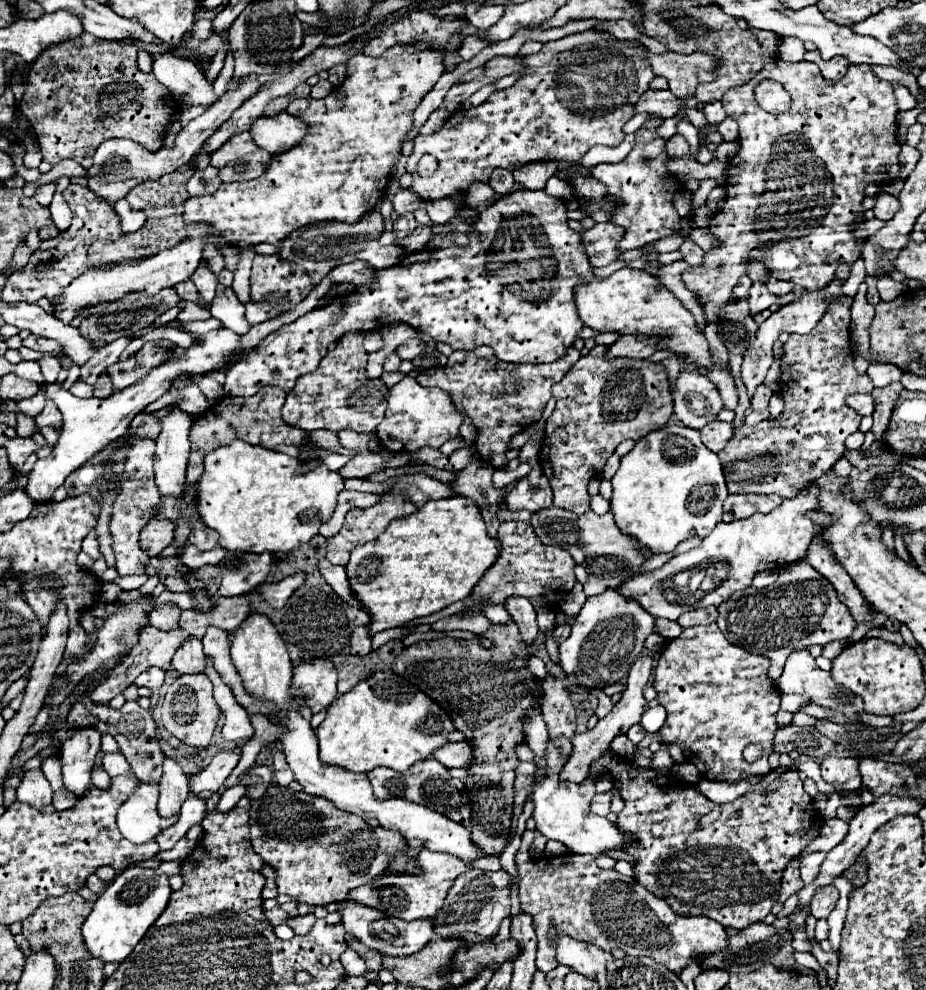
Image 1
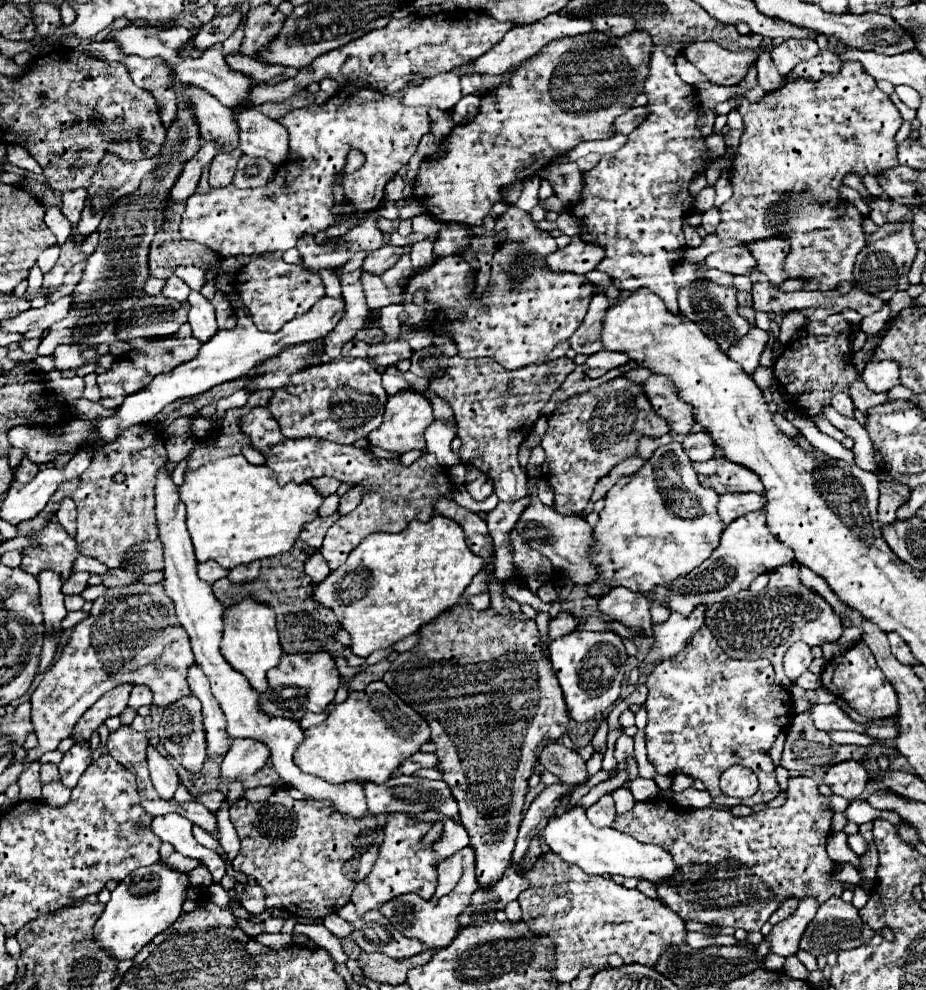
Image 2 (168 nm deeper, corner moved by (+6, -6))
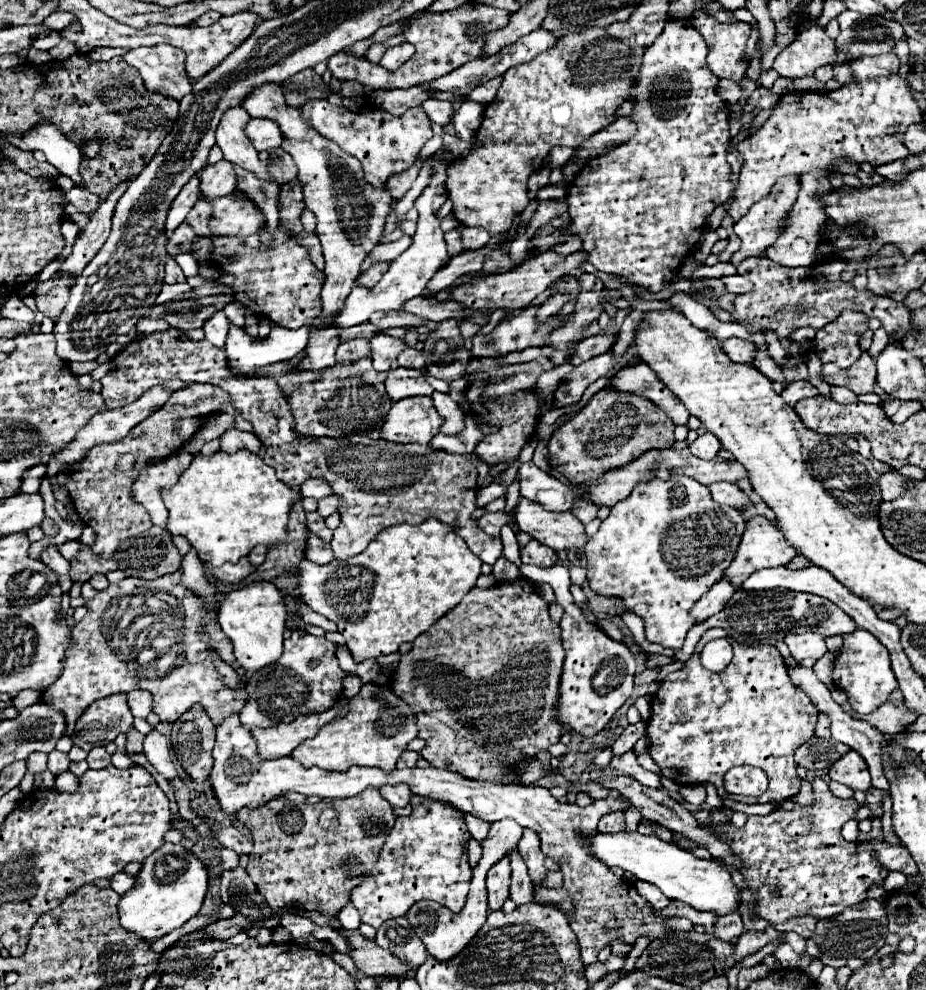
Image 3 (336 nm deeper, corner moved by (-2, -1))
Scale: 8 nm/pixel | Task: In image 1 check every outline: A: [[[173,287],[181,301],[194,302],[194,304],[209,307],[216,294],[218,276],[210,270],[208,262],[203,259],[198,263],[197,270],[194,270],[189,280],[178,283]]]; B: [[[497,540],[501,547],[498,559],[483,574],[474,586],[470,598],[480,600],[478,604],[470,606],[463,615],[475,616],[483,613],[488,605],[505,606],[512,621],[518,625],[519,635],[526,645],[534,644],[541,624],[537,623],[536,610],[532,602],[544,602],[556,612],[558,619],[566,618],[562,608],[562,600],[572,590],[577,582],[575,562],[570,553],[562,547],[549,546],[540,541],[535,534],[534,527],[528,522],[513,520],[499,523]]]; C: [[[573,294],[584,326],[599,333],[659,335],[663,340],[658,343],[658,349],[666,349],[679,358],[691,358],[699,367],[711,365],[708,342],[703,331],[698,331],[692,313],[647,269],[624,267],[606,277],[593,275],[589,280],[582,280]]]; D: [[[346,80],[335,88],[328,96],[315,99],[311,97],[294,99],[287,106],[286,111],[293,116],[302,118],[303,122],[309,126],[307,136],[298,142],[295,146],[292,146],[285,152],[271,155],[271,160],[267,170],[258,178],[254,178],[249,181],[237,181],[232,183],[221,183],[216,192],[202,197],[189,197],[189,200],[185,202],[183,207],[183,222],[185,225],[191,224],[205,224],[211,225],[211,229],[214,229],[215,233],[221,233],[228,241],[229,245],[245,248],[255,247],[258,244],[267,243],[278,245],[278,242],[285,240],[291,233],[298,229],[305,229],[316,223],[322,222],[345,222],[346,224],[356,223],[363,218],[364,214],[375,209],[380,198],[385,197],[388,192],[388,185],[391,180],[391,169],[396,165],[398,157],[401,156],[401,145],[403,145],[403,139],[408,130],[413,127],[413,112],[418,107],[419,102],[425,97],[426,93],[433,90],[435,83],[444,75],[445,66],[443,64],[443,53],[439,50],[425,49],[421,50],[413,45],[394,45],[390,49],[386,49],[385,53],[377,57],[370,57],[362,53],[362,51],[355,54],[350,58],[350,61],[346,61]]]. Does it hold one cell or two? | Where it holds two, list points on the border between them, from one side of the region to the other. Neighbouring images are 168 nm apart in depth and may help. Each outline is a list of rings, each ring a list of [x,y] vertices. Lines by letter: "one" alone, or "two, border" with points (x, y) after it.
A: two, border (190, 278), (197, 291), (203, 304)
B: two, border (531, 602), (525, 597), (513, 596), (505, 605)
C: one
D: one

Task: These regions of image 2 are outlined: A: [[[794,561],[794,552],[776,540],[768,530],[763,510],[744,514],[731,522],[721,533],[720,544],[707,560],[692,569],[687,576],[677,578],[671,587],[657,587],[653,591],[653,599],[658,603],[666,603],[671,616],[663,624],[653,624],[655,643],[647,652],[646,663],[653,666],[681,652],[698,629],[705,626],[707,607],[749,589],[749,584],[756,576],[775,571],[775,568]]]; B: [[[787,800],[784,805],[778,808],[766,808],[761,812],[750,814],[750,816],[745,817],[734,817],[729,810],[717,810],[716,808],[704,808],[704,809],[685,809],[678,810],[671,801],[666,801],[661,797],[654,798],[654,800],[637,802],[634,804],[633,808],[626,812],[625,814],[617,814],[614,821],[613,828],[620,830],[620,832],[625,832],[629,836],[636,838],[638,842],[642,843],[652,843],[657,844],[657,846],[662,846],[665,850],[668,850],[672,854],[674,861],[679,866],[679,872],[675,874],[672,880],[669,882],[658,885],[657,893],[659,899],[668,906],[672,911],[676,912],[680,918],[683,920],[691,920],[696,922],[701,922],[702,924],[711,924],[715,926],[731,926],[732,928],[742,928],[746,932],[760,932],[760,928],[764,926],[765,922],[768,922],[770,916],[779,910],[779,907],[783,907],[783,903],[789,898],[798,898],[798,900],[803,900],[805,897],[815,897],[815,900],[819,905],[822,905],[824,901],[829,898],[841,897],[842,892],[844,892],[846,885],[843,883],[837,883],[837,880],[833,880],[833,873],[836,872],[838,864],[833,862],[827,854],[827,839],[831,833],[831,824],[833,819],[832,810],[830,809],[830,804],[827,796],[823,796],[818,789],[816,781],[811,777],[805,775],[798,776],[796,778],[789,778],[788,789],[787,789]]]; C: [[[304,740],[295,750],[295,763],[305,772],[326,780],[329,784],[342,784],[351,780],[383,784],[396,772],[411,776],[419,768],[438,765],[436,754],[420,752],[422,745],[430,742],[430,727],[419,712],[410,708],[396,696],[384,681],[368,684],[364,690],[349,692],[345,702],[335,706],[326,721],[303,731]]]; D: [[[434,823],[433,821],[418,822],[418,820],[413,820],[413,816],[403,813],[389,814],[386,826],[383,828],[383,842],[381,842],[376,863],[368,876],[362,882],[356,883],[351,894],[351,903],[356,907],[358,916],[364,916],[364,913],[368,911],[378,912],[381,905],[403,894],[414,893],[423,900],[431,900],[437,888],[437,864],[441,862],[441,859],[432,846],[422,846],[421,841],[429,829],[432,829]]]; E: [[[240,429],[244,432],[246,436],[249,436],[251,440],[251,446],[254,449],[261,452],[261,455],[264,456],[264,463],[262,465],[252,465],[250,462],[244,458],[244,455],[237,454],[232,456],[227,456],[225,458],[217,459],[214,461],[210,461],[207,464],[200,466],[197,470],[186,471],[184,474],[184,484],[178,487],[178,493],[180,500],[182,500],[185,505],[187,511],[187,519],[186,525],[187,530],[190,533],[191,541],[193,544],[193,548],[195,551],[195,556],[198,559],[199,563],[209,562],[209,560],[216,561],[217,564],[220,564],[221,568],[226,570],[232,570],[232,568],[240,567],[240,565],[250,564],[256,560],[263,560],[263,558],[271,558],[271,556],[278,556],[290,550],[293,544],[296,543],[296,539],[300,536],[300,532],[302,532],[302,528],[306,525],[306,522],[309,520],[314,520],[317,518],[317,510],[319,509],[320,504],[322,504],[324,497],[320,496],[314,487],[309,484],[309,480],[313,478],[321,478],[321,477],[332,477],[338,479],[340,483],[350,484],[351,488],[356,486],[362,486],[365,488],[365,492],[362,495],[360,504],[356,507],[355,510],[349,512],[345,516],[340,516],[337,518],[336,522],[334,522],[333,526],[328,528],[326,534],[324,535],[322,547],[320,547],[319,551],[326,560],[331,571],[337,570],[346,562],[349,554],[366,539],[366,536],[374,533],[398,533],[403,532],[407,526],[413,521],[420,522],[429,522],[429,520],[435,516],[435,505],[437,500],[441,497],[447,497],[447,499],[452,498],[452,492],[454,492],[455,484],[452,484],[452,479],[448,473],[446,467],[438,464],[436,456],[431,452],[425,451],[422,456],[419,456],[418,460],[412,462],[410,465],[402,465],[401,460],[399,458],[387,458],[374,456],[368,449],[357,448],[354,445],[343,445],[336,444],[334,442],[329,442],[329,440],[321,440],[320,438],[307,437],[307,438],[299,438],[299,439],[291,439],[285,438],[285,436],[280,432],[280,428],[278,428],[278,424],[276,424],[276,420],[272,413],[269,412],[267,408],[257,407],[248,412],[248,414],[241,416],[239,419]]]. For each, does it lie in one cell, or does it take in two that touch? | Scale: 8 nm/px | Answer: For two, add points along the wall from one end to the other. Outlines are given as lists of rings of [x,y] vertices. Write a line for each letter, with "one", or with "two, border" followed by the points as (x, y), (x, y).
A: two, border (707, 606), (701, 604), (686, 614), (677, 611), (671, 613)
B: one
C: two, border (419, 751), (409, 755), (396, 769), (397, 771)
D: one
E: two, border (263, 463), (275, 473), (276, 480), (280, 484), (308, 482)

